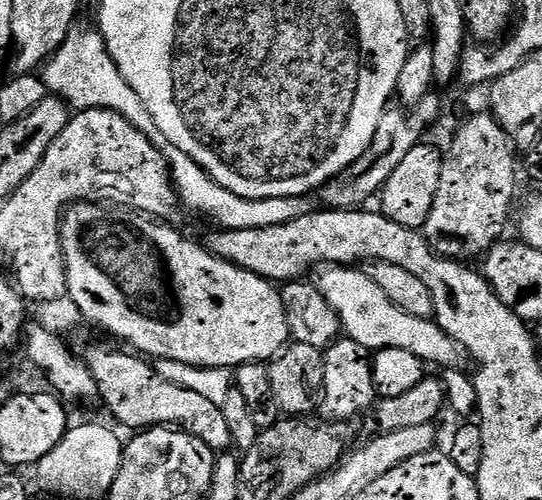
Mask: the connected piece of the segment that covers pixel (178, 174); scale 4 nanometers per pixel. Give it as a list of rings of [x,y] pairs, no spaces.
[[[77,24],[66,36],[66,40],[54,52],[51,58],[42,67],[42,77],[49,95],[55,96],[67,102],[73,111],[81,110],[113,110],[122,117],[130,120],[134,128],[138,128],[151,138],[155,146],[163,148],[164,158],[168,161],[168,167],[172,171],[172,181],[176,187],[181,201],[188,205],[197,206],[204,214],[209,214],[212,218],[217,218],[221,227],[229,230],[245,230],[246,228],[258,228],[259,226],[273,226],[294,220],[303,214],[311,214],[314,203],[311,197],[303,198],[263,198],[254,200],[253,198],[240,198],[234,192],[222,188],[219,182],[214,181],[199,164],[186,152],[168,145],[166,136],[159,132],[158,124],[150,116],[146,104],[142,104],[142,96],[126,84],[126,76],[118,64],[110,56],[106,48],[104,38],[99,29],[83,24]]]

